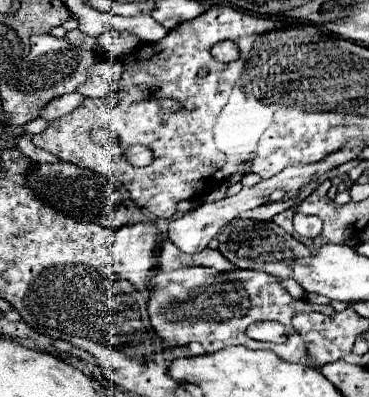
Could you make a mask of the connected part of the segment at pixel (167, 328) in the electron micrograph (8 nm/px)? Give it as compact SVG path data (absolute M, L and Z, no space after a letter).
M182 267L170 273L158 271L154 279L146 279L146 287L154 289L148 301L152 327L166 341L166 345L186 345L198 341L204 345L206 353L214 353L230 345L244 345L248 349L270 349L280 359L302 363L302 355L306 355L306 351L300 343L260 343L246 337L246 327L258 321L278 321L288 329L292 315L300 311L334 313L330 305L314 305L304 299L290 297L290 293L282 287L282 281L264 271L236 269L220 273L210 267Z

